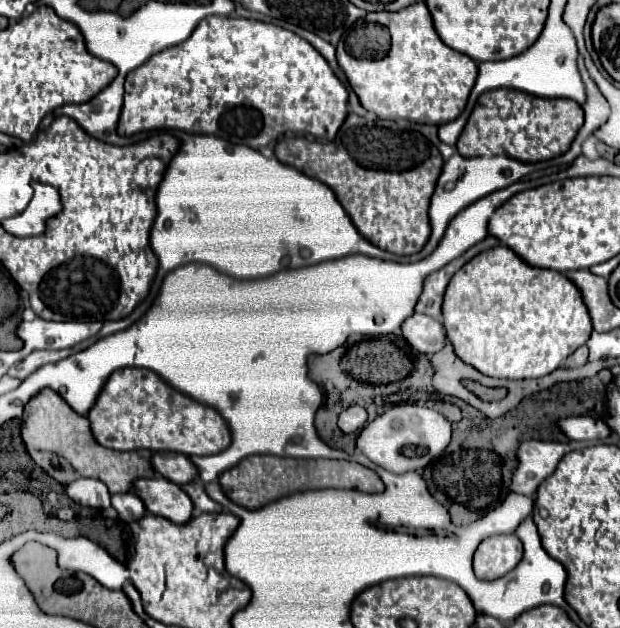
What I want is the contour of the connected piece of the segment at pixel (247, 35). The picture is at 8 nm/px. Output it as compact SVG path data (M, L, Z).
M207 16L185 42L151 56L143 66L127 74L125 104L117 122L117 134L131 136L145 130L183 130L193 134L215 134L233 144L245 144L259 150L283 132L309 132L317 138L325 136L327 140L333 140L345 116L347 90L325 64L325 58L319 56L307 40L257 20Z

